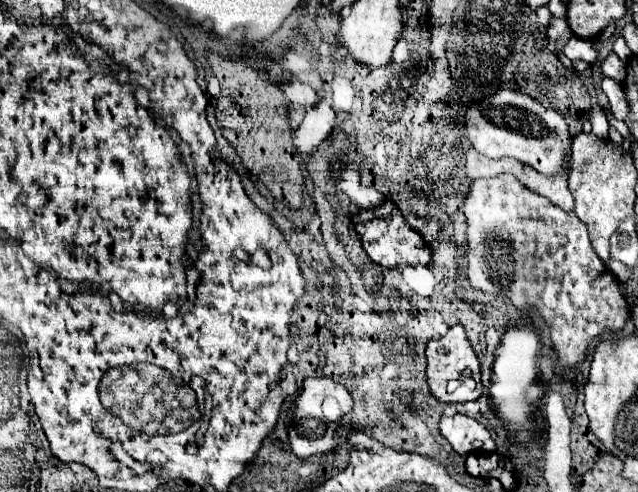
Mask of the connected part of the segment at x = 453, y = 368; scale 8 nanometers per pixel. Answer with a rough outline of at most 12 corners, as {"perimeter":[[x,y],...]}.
{"perimeter":[[455,325],[429,341],[425,355],[431,393],[445,401],[449,381],[481,381],[481,365]]}

